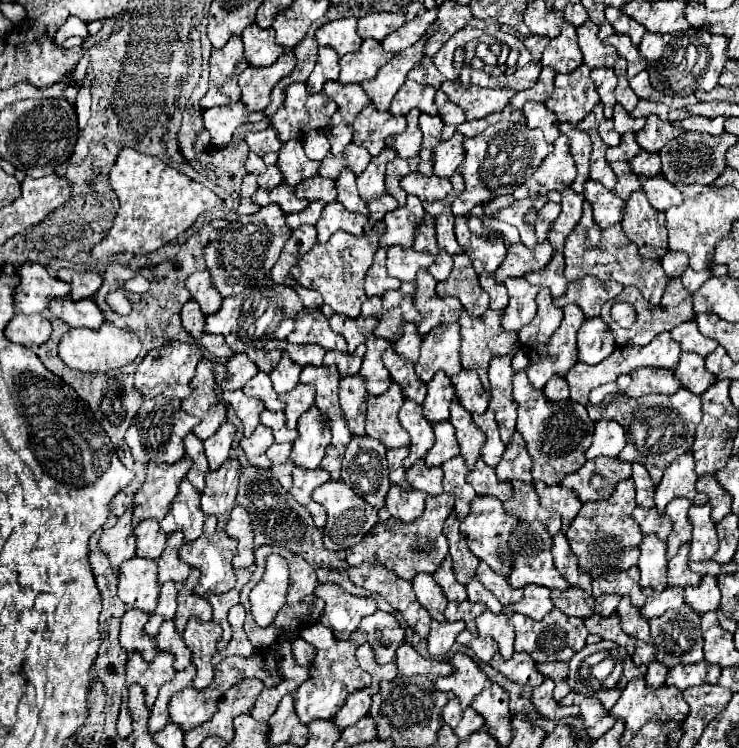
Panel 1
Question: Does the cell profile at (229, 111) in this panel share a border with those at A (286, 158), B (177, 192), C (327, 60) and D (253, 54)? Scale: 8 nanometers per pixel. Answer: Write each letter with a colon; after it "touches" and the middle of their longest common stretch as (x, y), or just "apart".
A: apart
B: apart
C: apart
D: apart

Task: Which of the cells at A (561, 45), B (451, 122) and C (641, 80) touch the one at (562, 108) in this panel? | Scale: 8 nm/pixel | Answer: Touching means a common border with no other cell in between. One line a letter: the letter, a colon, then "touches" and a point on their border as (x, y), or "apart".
A: touches (571, 71)
B: apart
C: apart

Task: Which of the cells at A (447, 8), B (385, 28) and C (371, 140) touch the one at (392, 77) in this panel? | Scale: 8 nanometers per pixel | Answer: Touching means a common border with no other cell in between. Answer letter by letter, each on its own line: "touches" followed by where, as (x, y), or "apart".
A: touches (424, 46)
B: apart
C: touches (377, 107)

